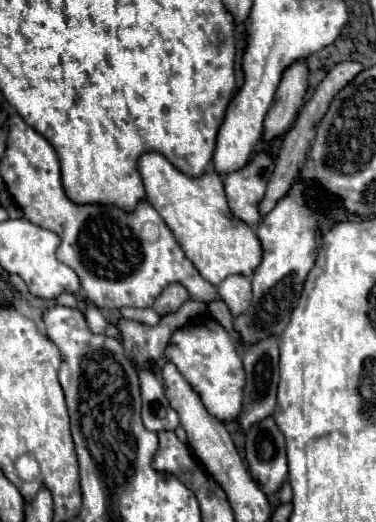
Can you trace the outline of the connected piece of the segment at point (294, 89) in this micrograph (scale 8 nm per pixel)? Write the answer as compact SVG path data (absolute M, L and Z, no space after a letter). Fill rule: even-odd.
M298 61L292 67L288 67L282 75L282 81L276 89L274 103L264 119L264 141L272 141L276 137L282 137L292 121L298 115L298 109L302 107L302 99L306 93L306 77L308 77L308 67Z

